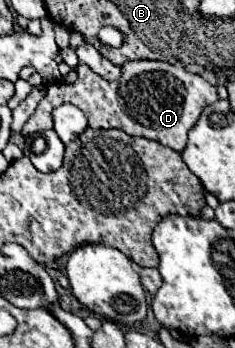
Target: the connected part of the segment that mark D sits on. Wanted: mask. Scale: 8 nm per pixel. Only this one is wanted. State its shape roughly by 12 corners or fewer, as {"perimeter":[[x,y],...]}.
{"perimeter":[[130,61],[120,81],[78,65],[46,87],[22,127],[50,129],[72,103],[94,129],[182,153],[212,83],[166,61]]}

